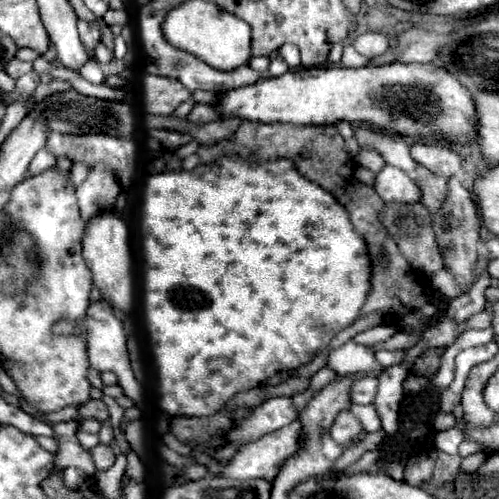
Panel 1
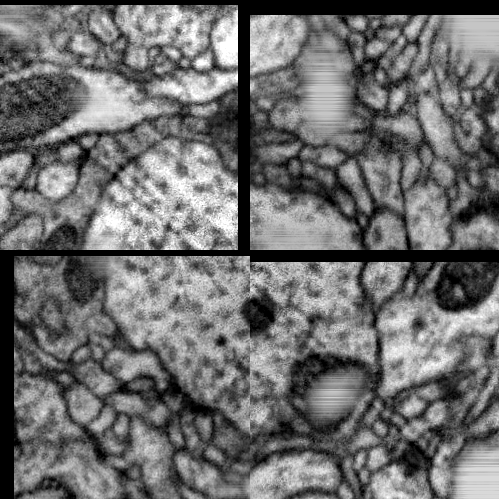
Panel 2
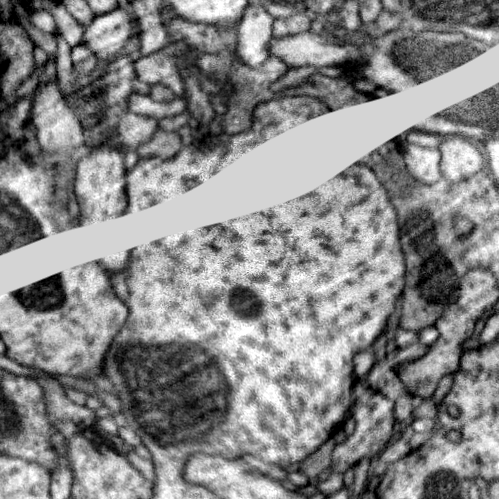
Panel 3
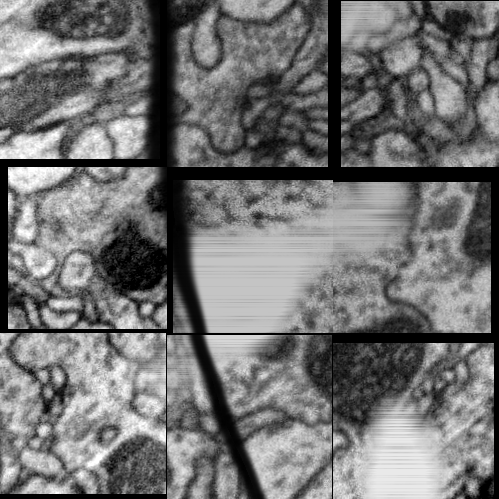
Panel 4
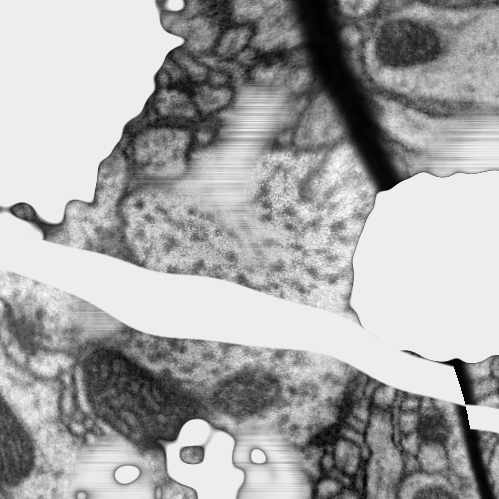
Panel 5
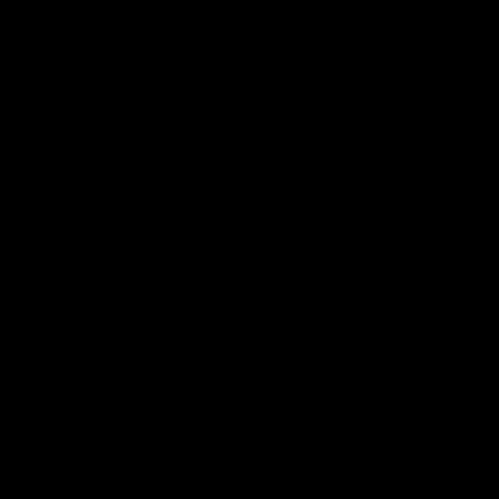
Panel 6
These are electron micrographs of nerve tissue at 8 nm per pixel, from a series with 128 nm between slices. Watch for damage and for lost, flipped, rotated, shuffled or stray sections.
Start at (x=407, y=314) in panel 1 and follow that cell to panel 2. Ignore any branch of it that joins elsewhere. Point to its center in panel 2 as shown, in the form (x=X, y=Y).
(x=78, y=283)

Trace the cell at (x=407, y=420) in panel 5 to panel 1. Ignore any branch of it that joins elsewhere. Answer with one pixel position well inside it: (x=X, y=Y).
(x=345, y=427)

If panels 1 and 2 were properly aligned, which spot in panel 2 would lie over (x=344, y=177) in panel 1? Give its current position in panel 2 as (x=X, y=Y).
(x=95, y=178)

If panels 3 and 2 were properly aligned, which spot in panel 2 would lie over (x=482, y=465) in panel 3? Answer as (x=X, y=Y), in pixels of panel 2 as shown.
(x=42, y=481)

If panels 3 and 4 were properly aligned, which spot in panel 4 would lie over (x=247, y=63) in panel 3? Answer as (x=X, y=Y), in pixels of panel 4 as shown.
(x=219, y=75)

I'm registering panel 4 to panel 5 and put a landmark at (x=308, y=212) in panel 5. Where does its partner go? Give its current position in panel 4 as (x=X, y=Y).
(x=224, y=216)

